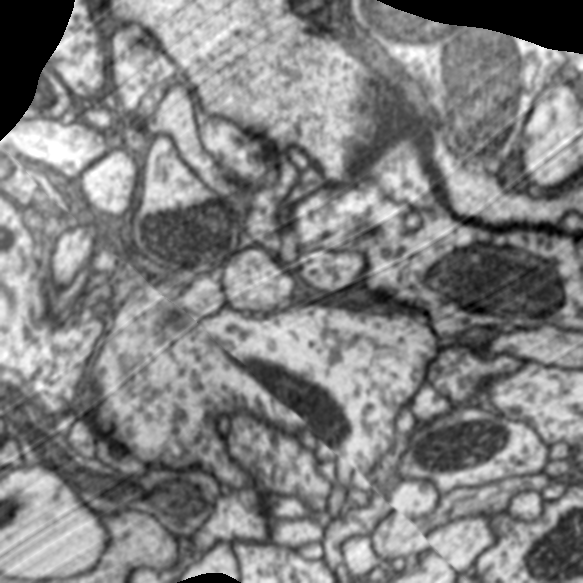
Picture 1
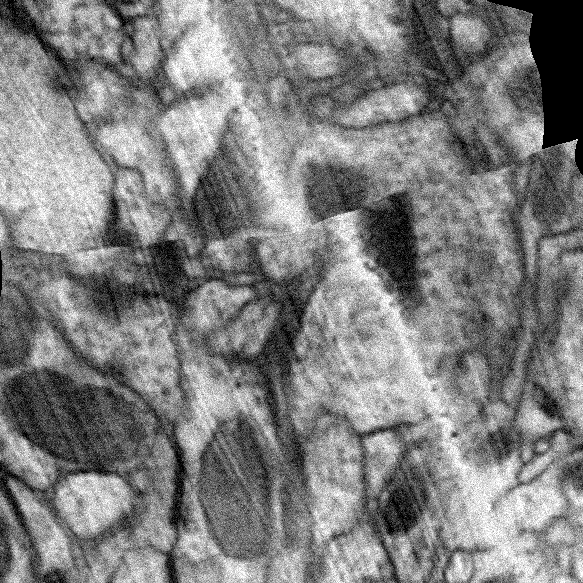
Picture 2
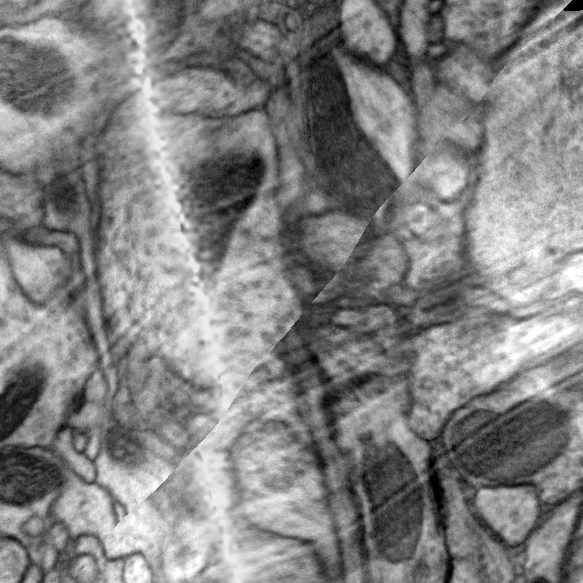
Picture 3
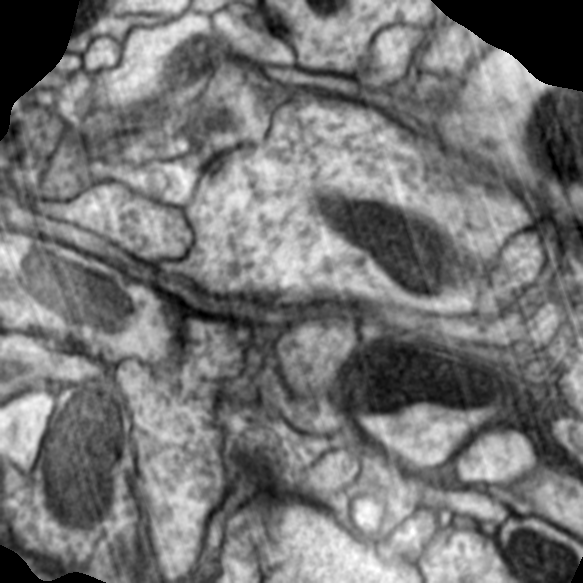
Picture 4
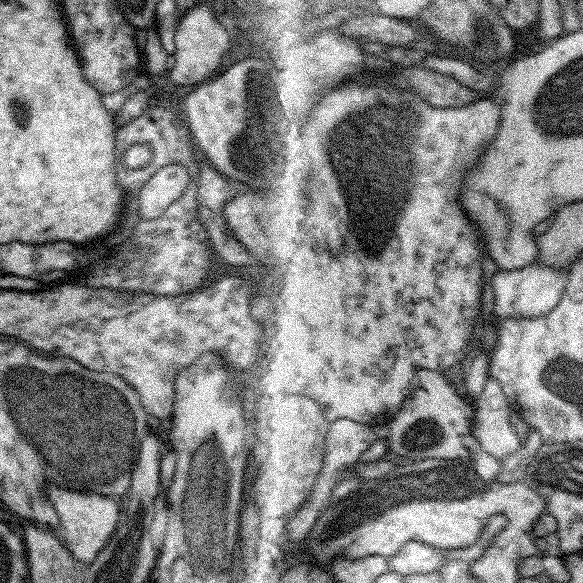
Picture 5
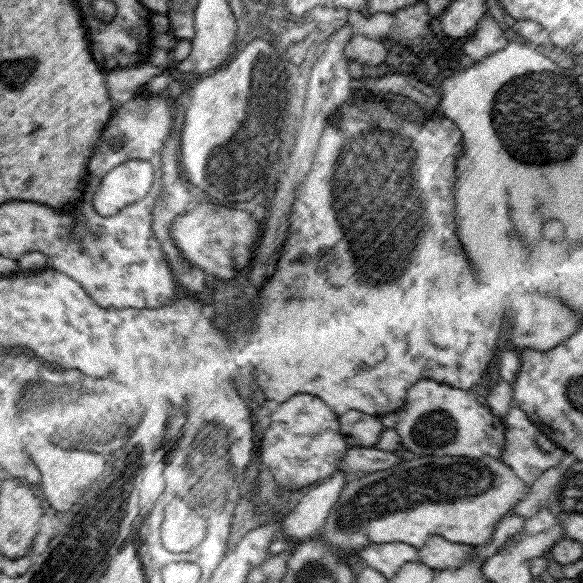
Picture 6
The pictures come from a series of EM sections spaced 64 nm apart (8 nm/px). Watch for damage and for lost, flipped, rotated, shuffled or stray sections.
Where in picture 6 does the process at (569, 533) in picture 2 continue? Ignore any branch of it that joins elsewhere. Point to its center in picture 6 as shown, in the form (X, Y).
(565, 552)

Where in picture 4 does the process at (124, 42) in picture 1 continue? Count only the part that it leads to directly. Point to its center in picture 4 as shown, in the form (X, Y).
(418, 529)

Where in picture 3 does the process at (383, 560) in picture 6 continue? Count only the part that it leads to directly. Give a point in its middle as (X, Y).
(181, 561)

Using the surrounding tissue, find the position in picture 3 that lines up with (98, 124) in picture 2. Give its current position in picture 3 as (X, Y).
(465, 150)

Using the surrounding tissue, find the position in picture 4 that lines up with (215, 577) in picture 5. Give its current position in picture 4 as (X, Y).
(24, 253)

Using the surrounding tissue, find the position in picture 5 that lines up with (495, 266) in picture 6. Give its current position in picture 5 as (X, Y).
(488, 229)

